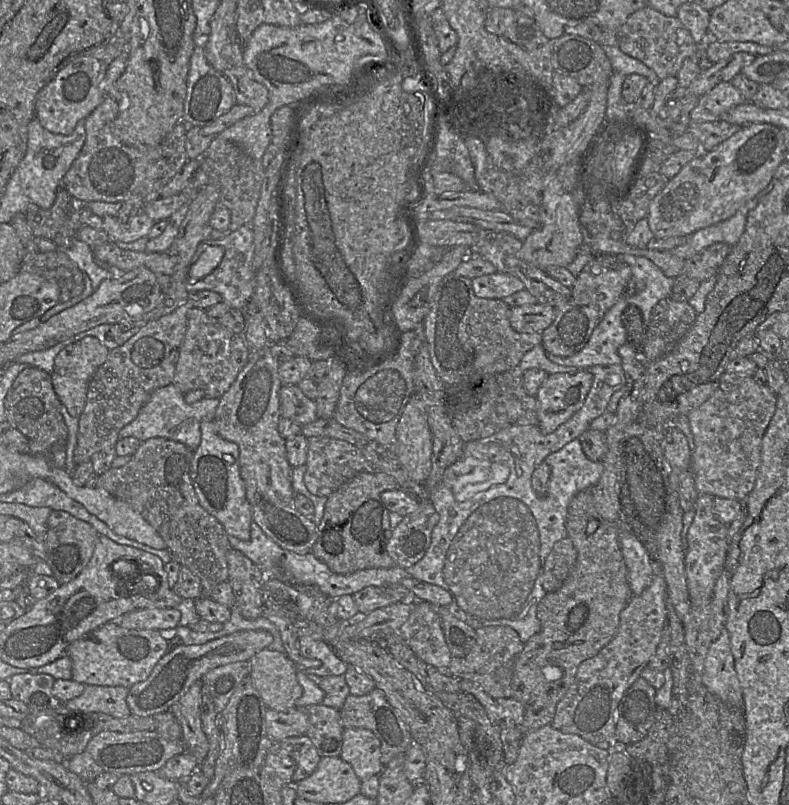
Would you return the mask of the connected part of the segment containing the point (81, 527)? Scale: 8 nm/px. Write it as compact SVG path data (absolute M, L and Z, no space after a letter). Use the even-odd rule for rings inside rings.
M53 510L48 518L48 530L45 537L45 561L53 576L62 584L75 579L92 558L99 533L89 523L62 510Z

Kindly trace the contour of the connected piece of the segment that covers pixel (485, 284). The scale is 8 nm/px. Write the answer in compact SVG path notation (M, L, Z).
M495 272L471 280L475 296L483 299L503 299L525 289L517 277L507 273Z

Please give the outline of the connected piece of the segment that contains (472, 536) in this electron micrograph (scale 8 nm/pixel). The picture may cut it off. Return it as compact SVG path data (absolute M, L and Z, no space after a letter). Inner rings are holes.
M621 365L591 366L584 370L593 376L585 401L582 407L554 432L545 435L537 425L513 425L486 438L464 444L459 459L445 470L440 482L428 492L428 499L439 515L439 521L432 530L431 543L424 557L407 569L394 566L337 574L312 552L300 555L282 549L267 537L254 521L251 523L250 539L243 541L228 535L230 545L254 562L266 578L291 584L314 585L331 599L353 595L369 586L394 586L408 577L434 584L450 593L452 602L447 606L449 612L473 629L509 626L517 632L521 641L526 643L541 627L536 613L538 603L546 594L541 583L545 559L554 544L567 537L565 523L568 506L579 492L594 487L603 472L603 463L590 461L586 457L578 437L589 428L594 419L606 411L611 396L625 385ZM543 461L550 467L550 477L547 494L539 497L532 488L531 477L535 468Z

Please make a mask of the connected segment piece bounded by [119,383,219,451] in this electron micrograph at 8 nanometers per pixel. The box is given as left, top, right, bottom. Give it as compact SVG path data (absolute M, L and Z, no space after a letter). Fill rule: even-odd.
M171 383L156 389L151 394L137 417L120 430L119 438L135 437L143 442L150 438L161 437L183 443L195 451L201 441L201 422L213 420L218 404L218 398L204 398L188 404L184 399L184 394Z

